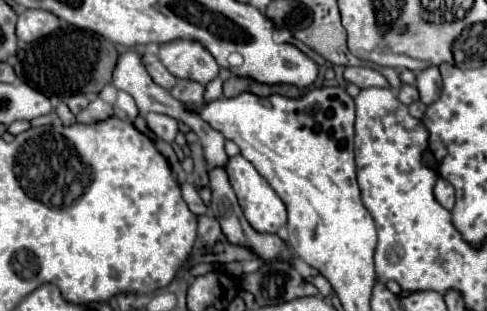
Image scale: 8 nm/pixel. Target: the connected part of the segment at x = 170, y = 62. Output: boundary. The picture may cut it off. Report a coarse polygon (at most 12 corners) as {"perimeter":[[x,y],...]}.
{"perimeter":[[194,40],[160,46],[176,76],[208,84],[218,76],[214,56]]}

